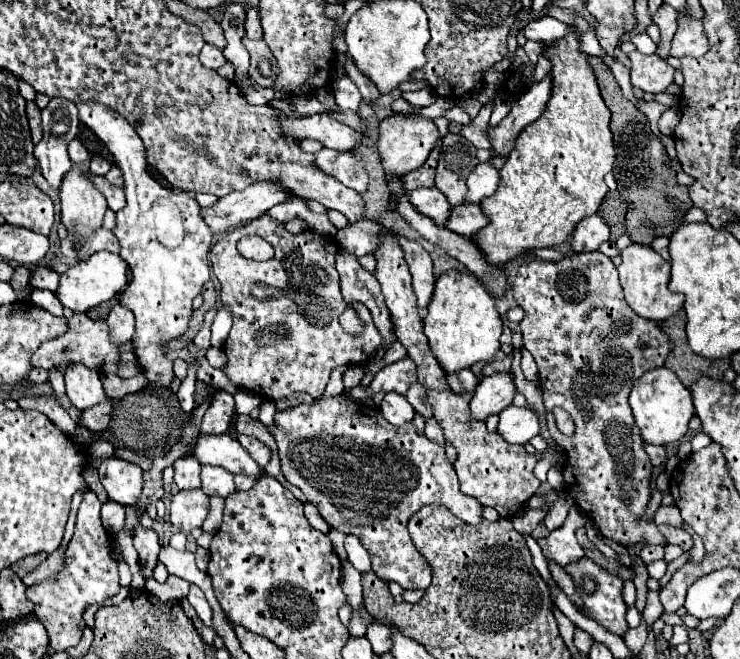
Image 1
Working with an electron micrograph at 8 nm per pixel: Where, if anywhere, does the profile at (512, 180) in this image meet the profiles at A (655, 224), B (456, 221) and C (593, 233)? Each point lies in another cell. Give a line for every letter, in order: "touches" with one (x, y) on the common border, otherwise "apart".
A: touches (607, 108)
B: touches (486, 224)
C: touches (581, 219)

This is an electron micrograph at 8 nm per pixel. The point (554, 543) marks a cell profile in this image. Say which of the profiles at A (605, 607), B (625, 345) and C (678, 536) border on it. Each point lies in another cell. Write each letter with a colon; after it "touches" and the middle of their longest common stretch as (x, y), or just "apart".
A: touches (575, 561)
B: touches (582, 512)
C: apart

